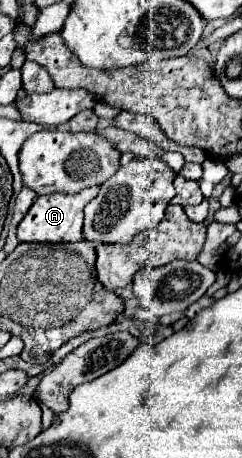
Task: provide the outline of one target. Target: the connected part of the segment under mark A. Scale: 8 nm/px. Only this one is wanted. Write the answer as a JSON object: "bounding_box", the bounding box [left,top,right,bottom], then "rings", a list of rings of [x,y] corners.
{"bounding_box":[16,188,98,242],"rings":[[[86,188],[78,194],[50,194],[38,196],[28,214],[20,220],[16,234],[20,242],[76,242],[82,240],[82,220],[84,220],[84,206],[98,194],[98,188]]]}

